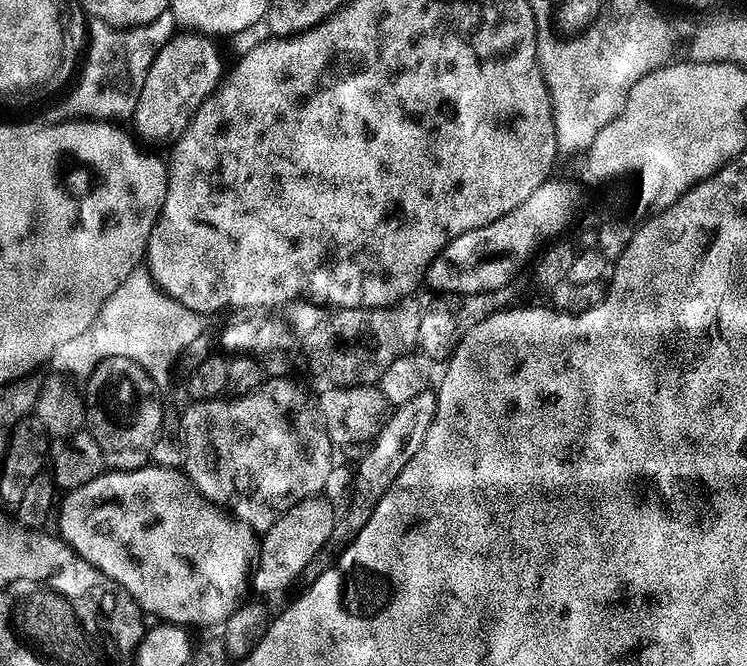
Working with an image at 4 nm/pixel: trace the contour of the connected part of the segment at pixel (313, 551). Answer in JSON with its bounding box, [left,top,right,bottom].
[250,495,334,597]

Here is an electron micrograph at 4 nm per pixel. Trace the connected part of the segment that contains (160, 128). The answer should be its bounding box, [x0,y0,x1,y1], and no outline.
[134,30,226,145]

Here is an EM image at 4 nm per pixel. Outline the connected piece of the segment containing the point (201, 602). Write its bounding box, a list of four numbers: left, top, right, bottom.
[54,466,250,626]

